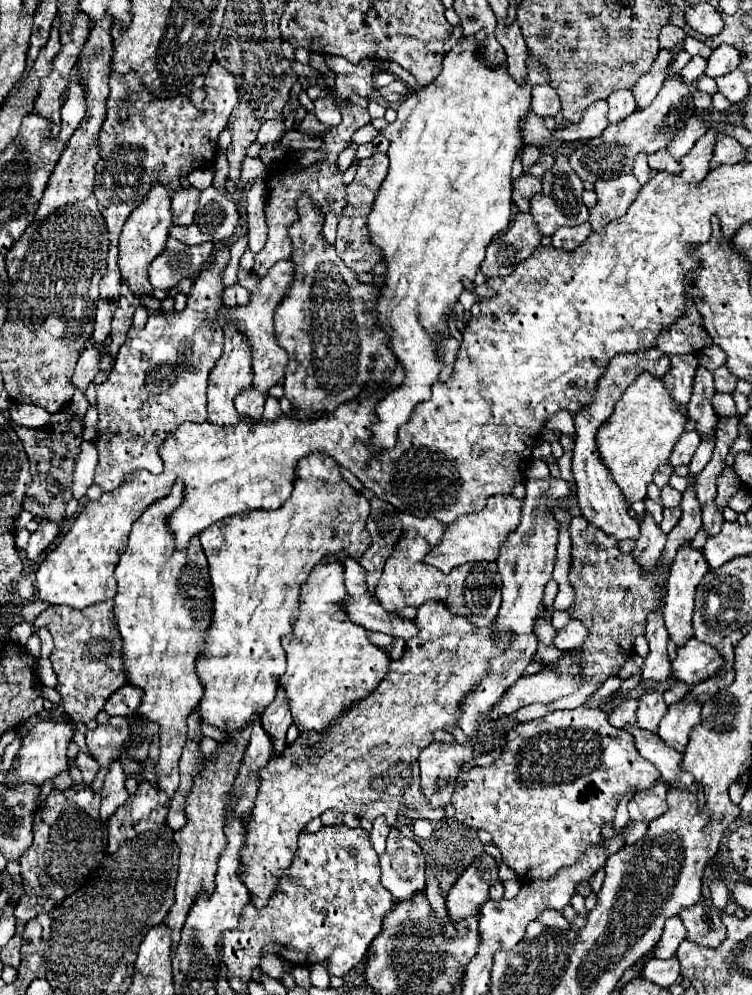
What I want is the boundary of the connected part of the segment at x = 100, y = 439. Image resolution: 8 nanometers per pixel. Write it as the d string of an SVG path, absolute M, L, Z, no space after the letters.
M221 247L215 251L213 263L201 273L195 281L191 293L187 295L187 307L183 313L165 313L165 315L149 315L145 329L129 329L125 343L117 353L115 367L109 379L97 385L97 409L99 423L95 427L97 435L93 439L99 451L99 463L95 471L95 483L103 491L113 491L123 483L127 475L139 469L147 469L151 473L163 471L163 461L157 453L165 437L181 423L205 423L207 421L207 377L215 367L217 359L223 351L223 329L217 323L217 313L223 307L221 293L221 273L229 261L229 247Z

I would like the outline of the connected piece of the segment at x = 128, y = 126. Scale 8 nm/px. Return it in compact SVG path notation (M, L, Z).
M217 61L205 77L204 90L207 99L203 101L203 111L197 111L187 96L178 96L163 101L155 99L143 85L139 85L137 73L111 73L109 77L109 99L107 99L107 119L99 133L99 161L95 165L95 197L99 201L99 211L105 217L111 245L109 245L109 265L107 275L101 279L101 297L95 313L95 331L93 341L99 349L99 359L105 355L105 341L111 335L111 319L117 309L121 273L117 267L117 245L119 233L143 197L147 189L159 181L167 191L181 187L181 177L189 175L199 167L211 167L217 157L217 139L219 133L227 127L227 119L238 101L236 79L225 71Z

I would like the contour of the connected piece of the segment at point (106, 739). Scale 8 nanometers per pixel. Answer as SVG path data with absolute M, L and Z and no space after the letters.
M109 717L105 725L87 731L87 749L91 757L105 769L129 739L129 723L125 717Z

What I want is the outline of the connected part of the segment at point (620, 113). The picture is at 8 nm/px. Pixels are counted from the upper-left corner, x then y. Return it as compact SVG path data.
M625 89L611 93L607 103L609 103L609 113L607 113L609 125L623 121L625 117L629 117L635 111L635 97L631 91L625 91Z

